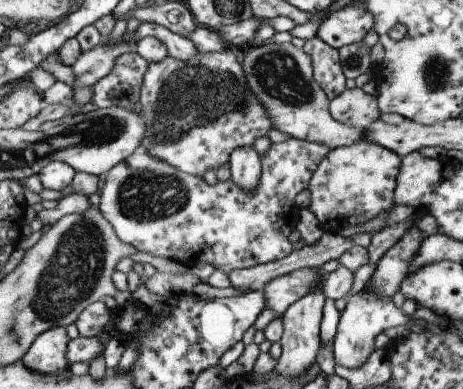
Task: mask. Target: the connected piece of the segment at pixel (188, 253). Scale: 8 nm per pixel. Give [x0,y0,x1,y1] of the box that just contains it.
[98,137,332,275]

